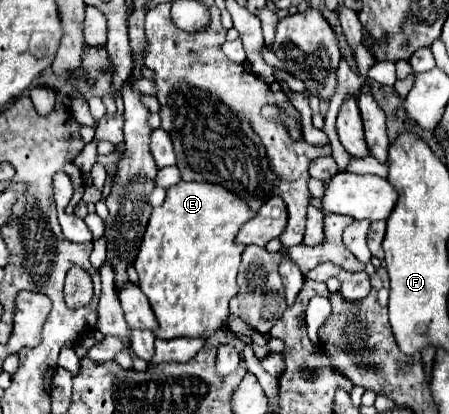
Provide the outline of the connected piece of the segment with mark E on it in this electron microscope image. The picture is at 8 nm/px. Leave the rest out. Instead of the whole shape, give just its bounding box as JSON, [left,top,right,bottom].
[134,182,256,340]

